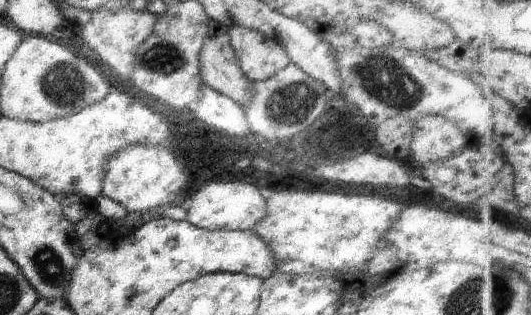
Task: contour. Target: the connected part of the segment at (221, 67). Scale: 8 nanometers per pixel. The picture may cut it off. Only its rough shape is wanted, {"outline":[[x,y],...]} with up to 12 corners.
{"outline":[[210,21],[200,72],[246,110],[256,87],[243,73],[228,27]]}

